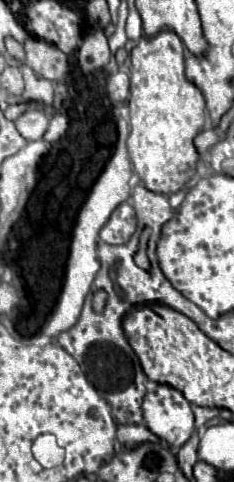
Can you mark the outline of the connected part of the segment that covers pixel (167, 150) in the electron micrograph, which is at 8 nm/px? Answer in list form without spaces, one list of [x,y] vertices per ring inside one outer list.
[[[172,30],[154,36],[142,36],[134,46],[130,68],[130,136],[128,158],[136,174],[162,194],[172,194],[196,174],[198,152],[194,150],[194,134],[206,126],[206,102],[202,90],[184,76],[184,44]]]

